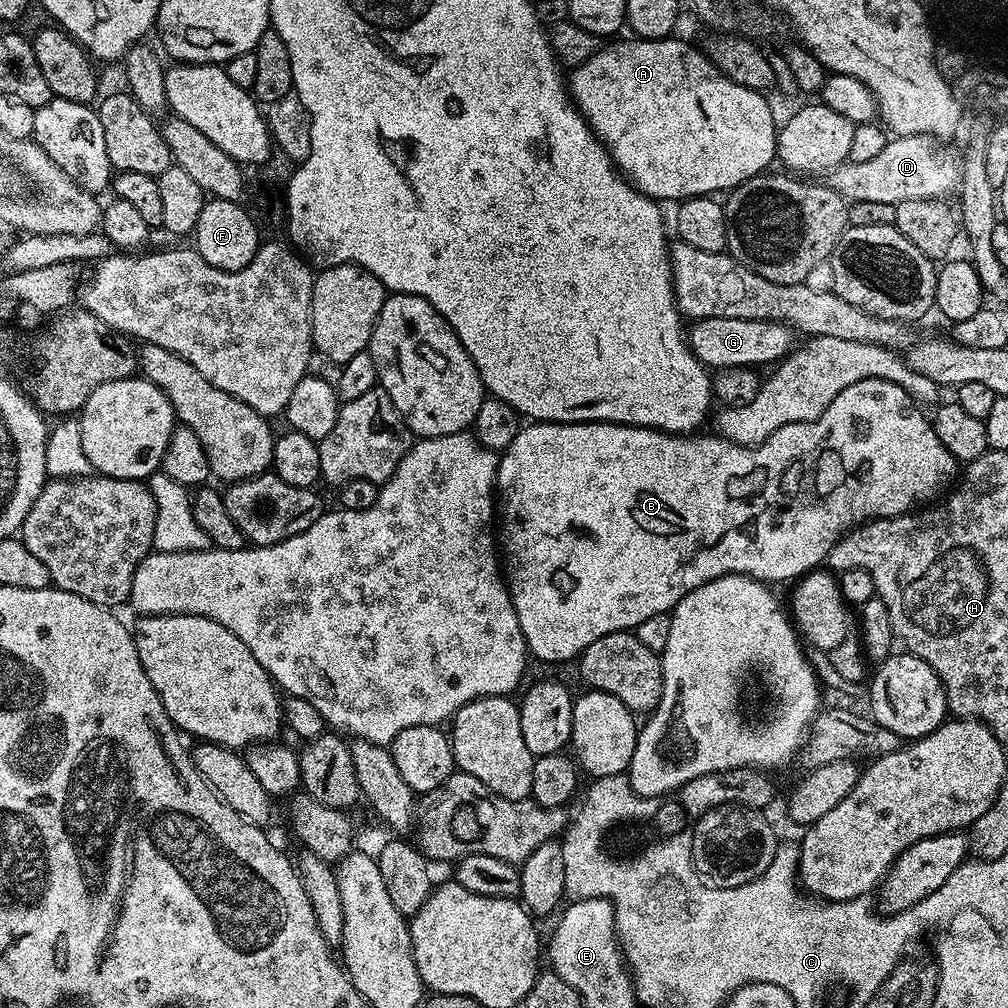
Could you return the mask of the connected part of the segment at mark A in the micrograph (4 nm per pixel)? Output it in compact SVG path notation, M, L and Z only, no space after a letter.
M631 38L632 40L620 40L617 44L601 46L596 53L582 66L571 69L566 80L566 87L570 93L570 99L575 107L580 109L588 125L592 127L592 132L598 140L604 143L604 149L611 156L613 164L616 165L617 172L632 185L633 188L643 194L651 196L657 202L673 200L679 202L688 199L689 196L712 196L713 194L727 193L729 190L744 184L750 178L767 173L768 168L777 159L776 155L776 133L778 131L778 120L772 117L772 108L768 105L768 100L763 91L738 86L729 76L724 75L711 59L703 51L691 48L684 40L677 38L665 38L663 40L642 40Z

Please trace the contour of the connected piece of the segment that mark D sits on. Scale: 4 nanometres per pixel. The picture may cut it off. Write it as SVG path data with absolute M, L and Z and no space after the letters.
M896 136L875 158L866 162L847 162L827 173L826 183L848 202L886 202L901 204L914 198L944 200L960 187L961 161L940 152L930 136Z

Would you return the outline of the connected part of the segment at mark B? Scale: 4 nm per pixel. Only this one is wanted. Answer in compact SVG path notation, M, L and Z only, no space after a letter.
M866 378L862 382L854 382L854 386L846 386L846 390L842 390L842 394L838 394L838 398L834 398L834 402L830 402L830 406L826 406L818 418L782 426L774 430L766 442L752 448L730 442L719 434L673 434L659 432L656 428L639 428L633 424L525 423L514 442L510 442L510 446L499 453L496 492L498 552L502 557L502 575L518 614L518 626L522 626L529 653L548 664L556 664L559 660L575 661L586 650L586 646L590 646L590 642L598 642L598 638L606 638L606 634L634 630L646 622L646 618L654 618L654 614L671 613L676 604L686 598L686 594L723 576L750 576L765 582L795 581L819 569L827 561L832 547L853 528L884 516L903 516L905 512L913 511L914 505L927 505L939 488L947 489L957 479L958 461L954 454L950 454L950 450L946 450L946 446L942 446L942 442L938 442L938 434L932 429L931 419L927 415L924 417L924 412L925 409L910 394L906 394L902 386L894 386L894 382L886 382L882 378Z

